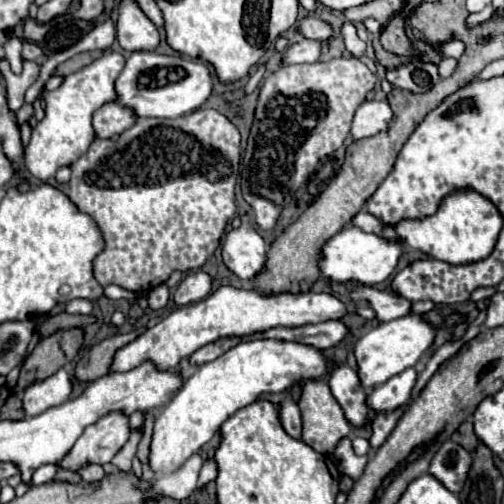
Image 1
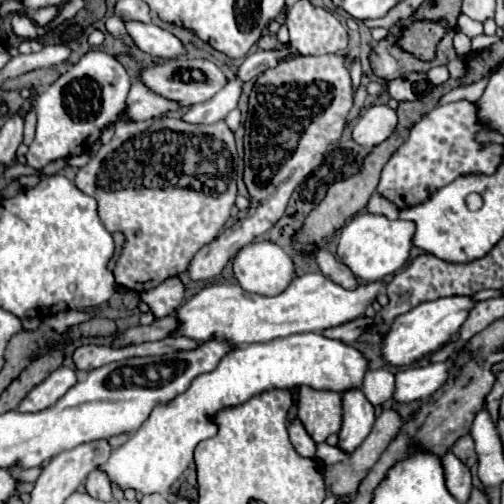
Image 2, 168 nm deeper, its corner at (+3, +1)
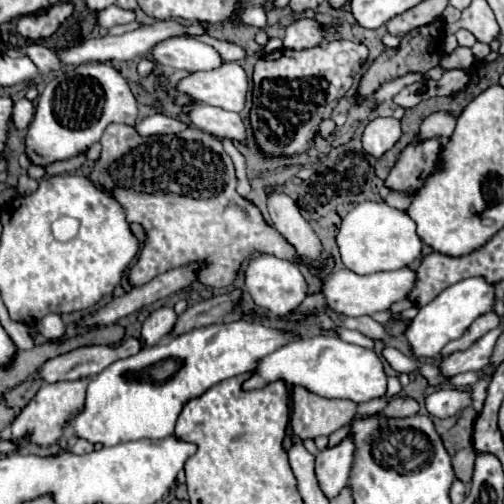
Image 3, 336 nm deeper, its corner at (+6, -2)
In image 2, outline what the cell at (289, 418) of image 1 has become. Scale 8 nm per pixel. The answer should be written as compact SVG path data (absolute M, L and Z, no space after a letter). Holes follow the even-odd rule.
M298 418L292 420L292 422L288 422L288 434L290 434L290 440L292 440L292 444L294 444L294 448L296 448L296 452L300 456L310 456L310 458L314 456L316 444L308 436L308 432L304 430L304 426L302 426L302 422Z

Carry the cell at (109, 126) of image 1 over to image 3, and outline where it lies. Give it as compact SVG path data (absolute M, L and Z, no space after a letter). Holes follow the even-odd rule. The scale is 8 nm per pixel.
M195 101L193 107L185 107L183 111L193 121L195 127L209 131L223 139L247 143L247 131L245 131L245 125L241 121L239 113L231 113L221 107L211 107L211 105L205 105L199 101Z

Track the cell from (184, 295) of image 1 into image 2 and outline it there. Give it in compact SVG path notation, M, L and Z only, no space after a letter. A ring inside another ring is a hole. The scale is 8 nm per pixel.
M178 276L164 280L160 286L142 292L140 298L150 306L150 310L154 312L156 318L174 314L176 308L182 304L184 300L184 284Z

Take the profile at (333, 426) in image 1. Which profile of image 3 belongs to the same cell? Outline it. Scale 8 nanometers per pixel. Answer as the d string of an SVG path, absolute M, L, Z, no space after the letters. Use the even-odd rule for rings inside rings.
M305 387L293 389L291 427L301 439L331 435L355 417L357 405L345 399L325 399Z

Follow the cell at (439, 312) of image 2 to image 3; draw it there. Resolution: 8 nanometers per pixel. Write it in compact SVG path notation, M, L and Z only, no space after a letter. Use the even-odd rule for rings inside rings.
M485 277L463 279L445 291L441 291L429 305L419 309L419 315L407 327L407 341L417 357L437 357L439 351L453 339L459 339L467 327L481 315L493 311L495 287L485 281Z

